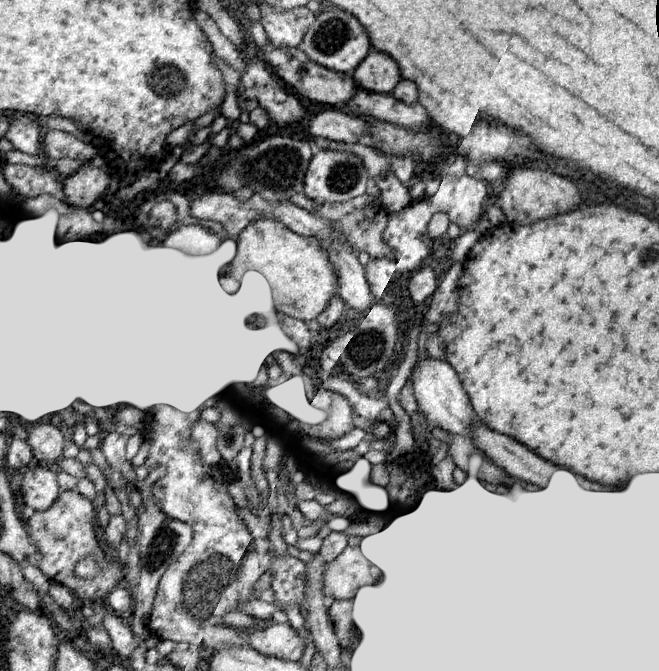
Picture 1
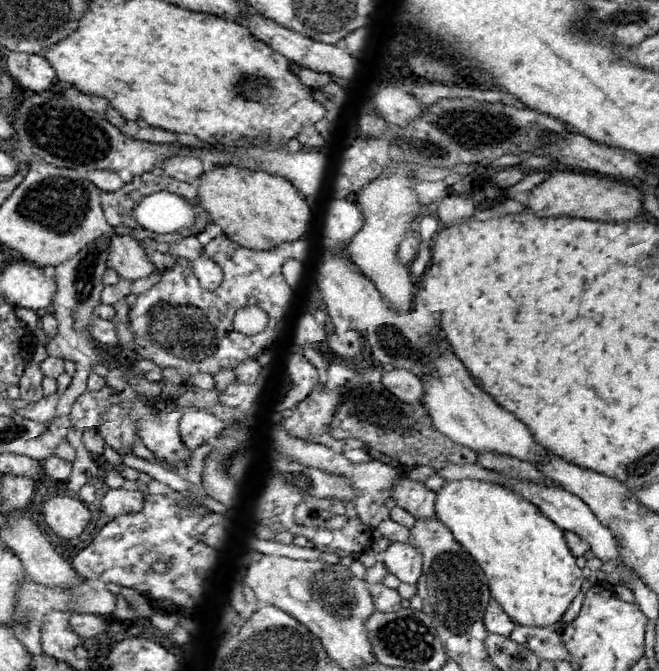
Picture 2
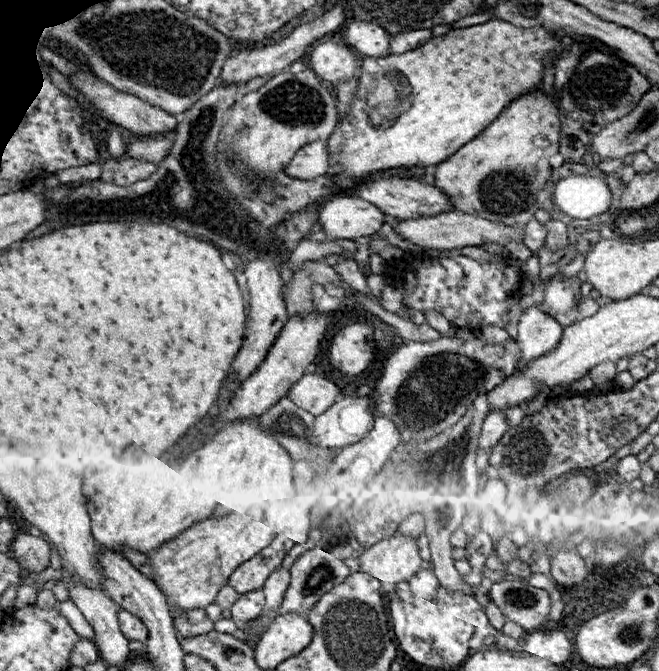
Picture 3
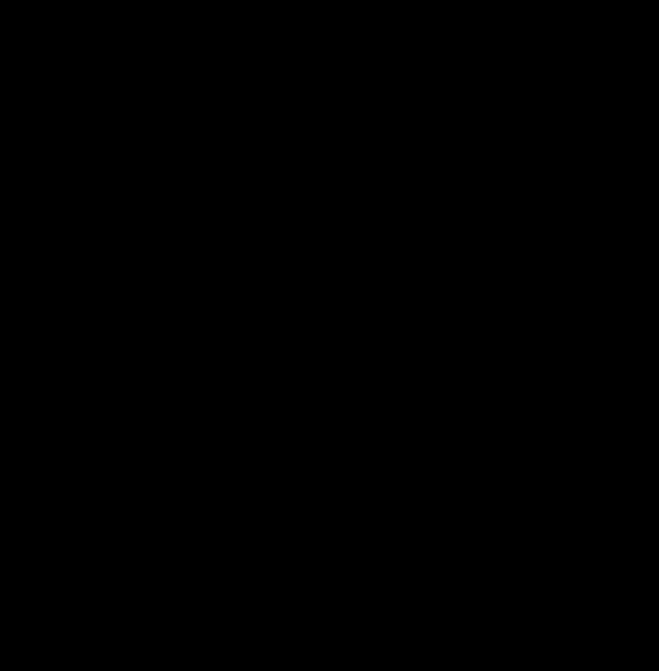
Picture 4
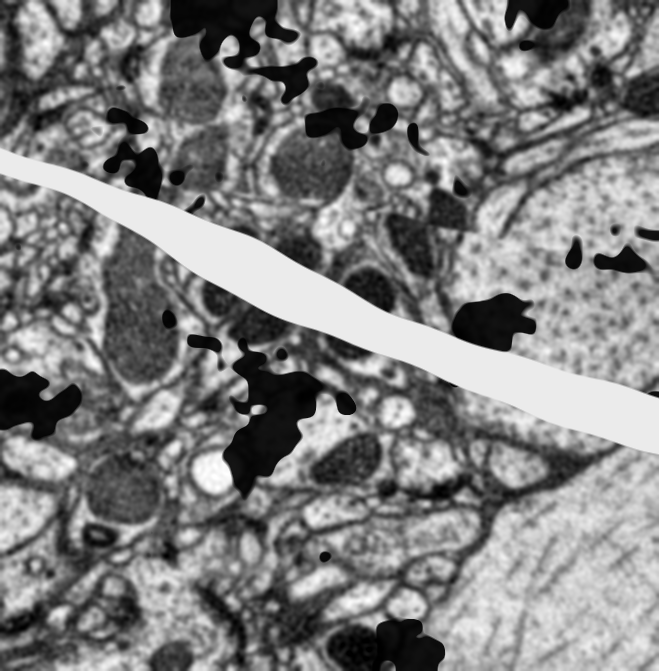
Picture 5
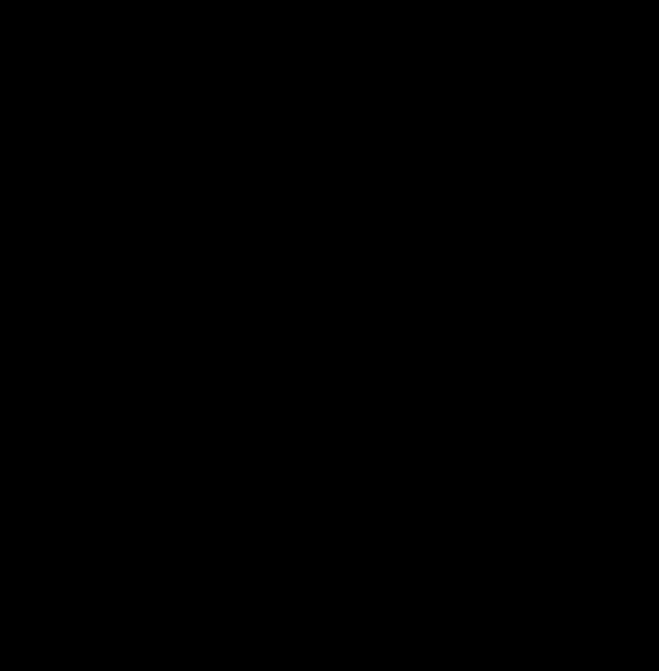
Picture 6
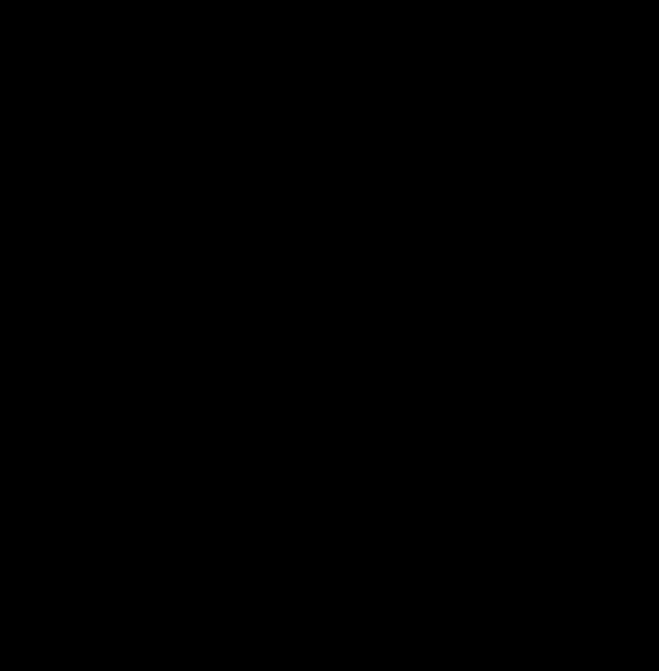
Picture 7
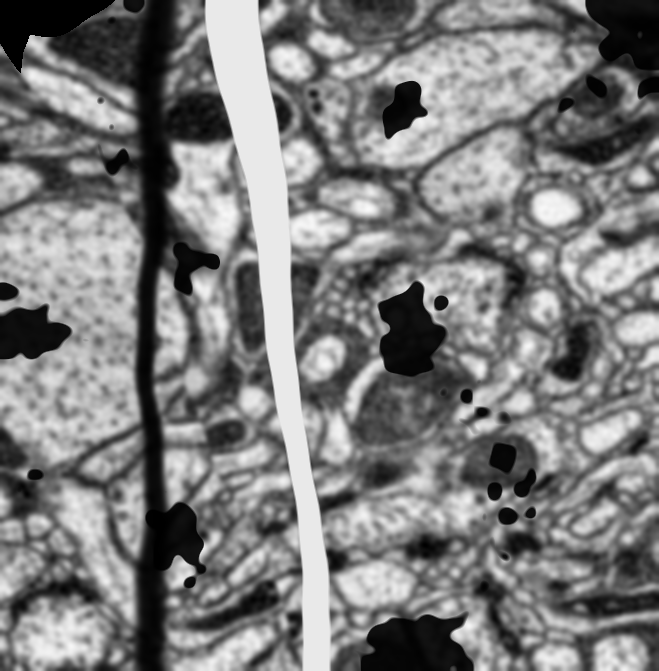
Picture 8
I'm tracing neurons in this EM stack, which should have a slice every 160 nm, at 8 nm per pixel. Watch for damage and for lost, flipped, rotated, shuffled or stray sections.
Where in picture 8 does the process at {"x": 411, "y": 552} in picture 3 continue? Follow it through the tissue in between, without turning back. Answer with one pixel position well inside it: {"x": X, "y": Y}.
{"x": 376, "y": 586}

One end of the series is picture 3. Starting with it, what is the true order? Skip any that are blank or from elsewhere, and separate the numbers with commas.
3, 8, 2, 1, 5

